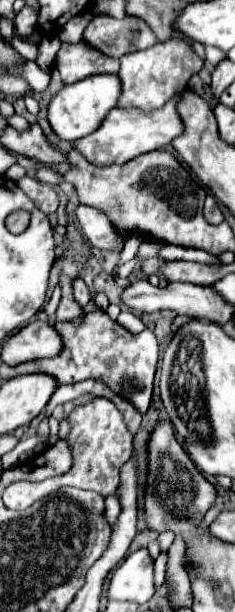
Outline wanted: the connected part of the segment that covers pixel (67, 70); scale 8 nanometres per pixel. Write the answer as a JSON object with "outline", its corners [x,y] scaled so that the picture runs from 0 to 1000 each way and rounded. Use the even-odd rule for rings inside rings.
{"outline":[[[328,69],[260,72],[260,82],[234,92],[234,111],[277,137],[311,137],[396,121],[498,121],[506,98],[447,92],[370,69]]]}

